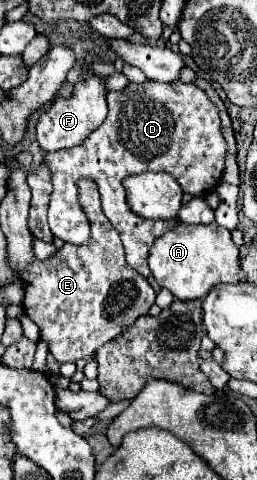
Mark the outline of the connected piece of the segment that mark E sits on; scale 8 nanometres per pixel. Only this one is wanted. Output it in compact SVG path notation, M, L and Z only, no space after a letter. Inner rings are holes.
M82 180L78 186L82 208L90 214L92 222L90 242L82 246L64 244L52 258L36 260L34 266L30 266L32 270L26 270L22 276L26 288L24 312L36 322L42 340L58 362L90 358L102 344L132 326L138 316L148 314L156 300L150 282L128 266L120 236L98 206L98 190L94 190L94 184Z

